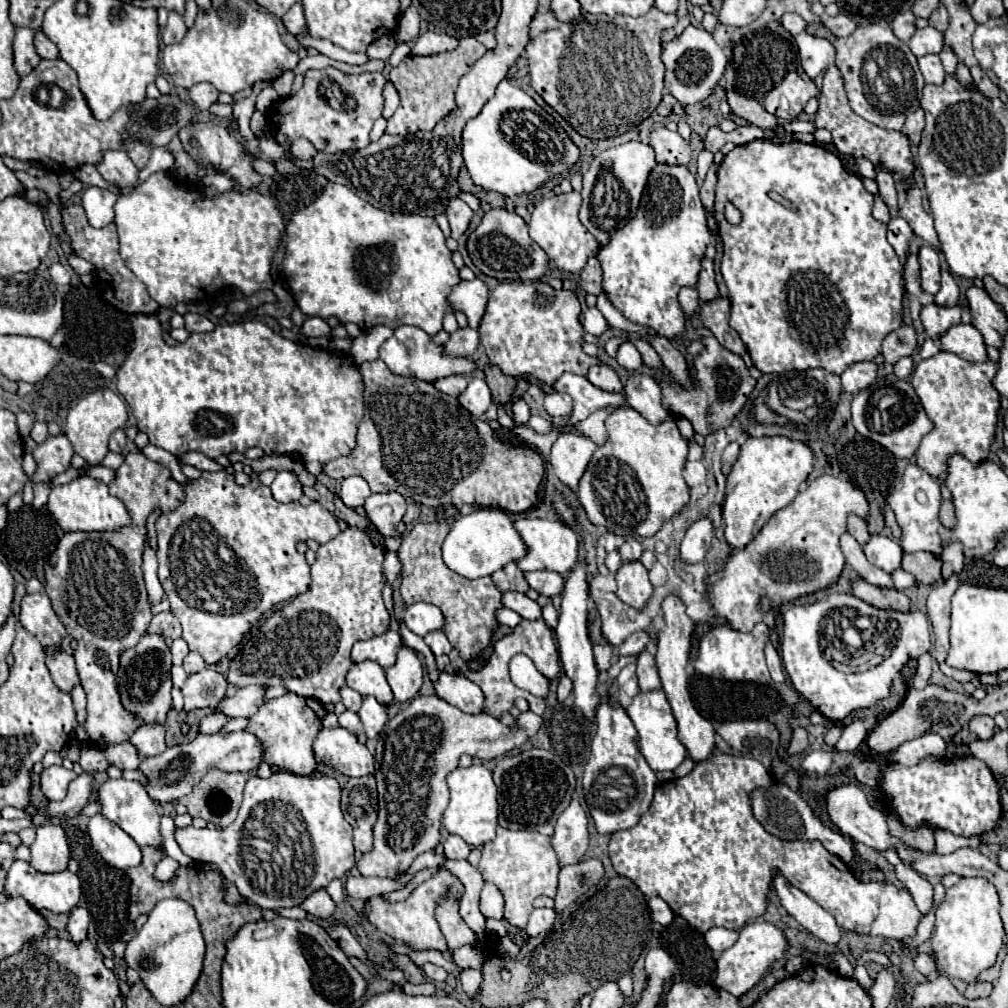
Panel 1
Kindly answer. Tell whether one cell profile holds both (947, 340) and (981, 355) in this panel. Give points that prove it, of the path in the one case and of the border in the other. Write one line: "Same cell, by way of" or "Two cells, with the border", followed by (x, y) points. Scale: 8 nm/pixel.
Same cell, by way of (964, 346)

